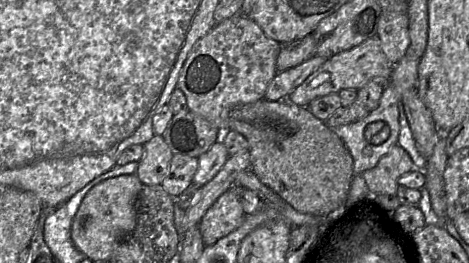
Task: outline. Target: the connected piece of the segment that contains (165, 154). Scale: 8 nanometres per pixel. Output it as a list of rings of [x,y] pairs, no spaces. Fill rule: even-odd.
[[[154,135],[143,147],[144,153],[138,162],[136,175],[143,185],[161,185],[174,154],[163,136]]]

